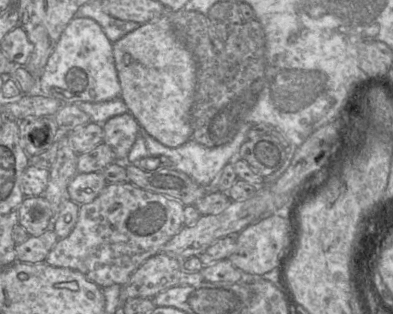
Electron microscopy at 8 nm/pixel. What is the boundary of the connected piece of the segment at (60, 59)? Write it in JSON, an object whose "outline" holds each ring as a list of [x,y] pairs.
{"outline":[[[75,16],[63,30],[38,79],[38,91],[65,104],[98,103],[120,97],[121,86],[112,47],[113,43],[95,20]]]}

